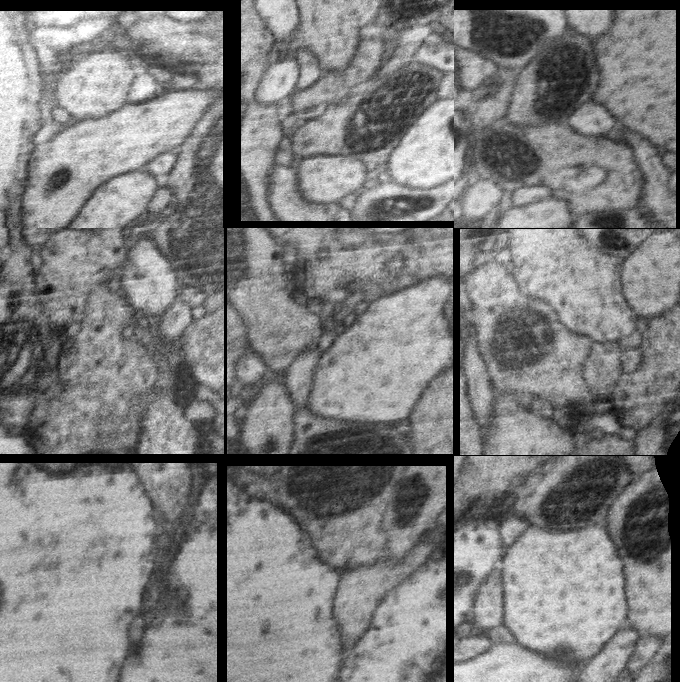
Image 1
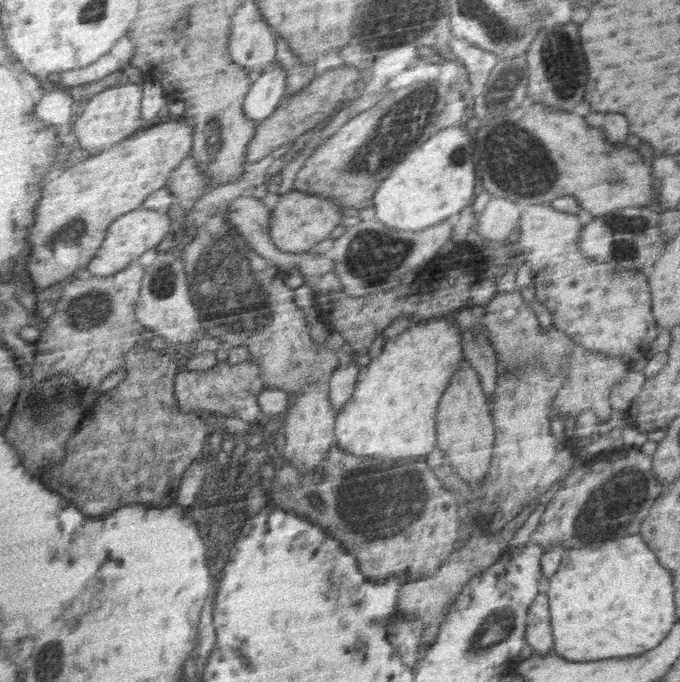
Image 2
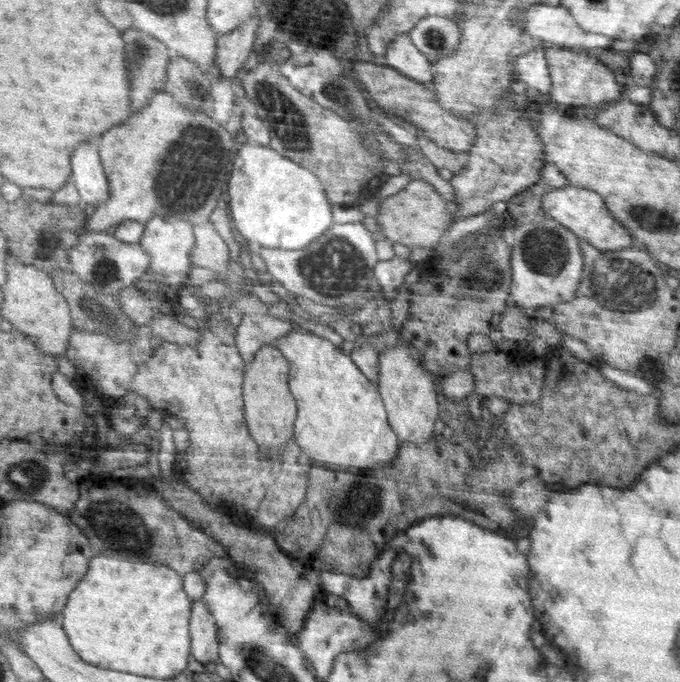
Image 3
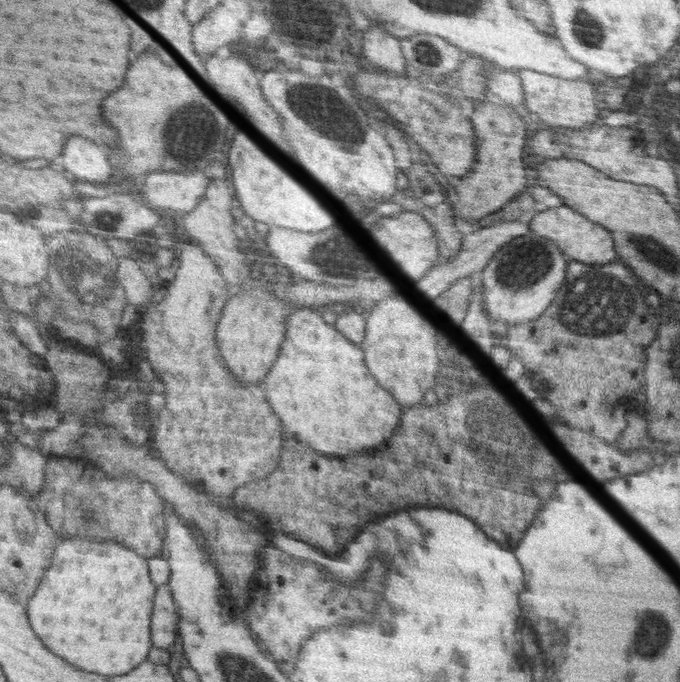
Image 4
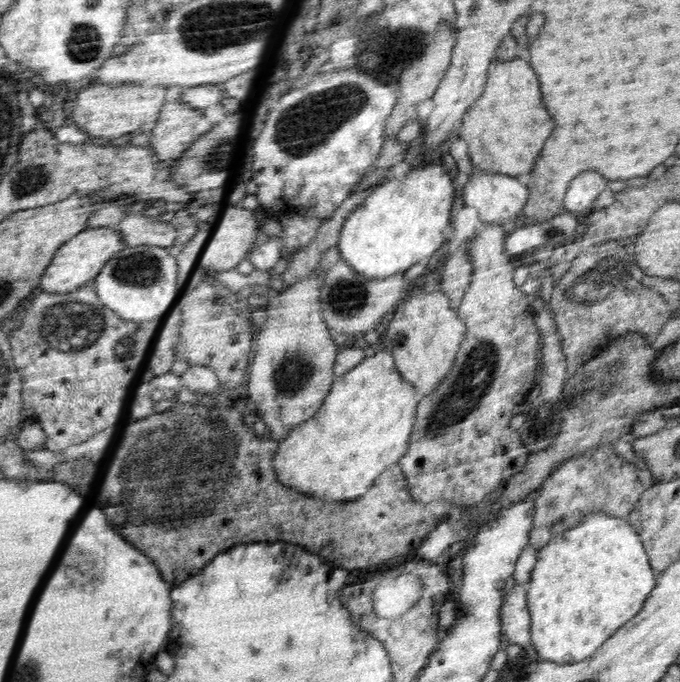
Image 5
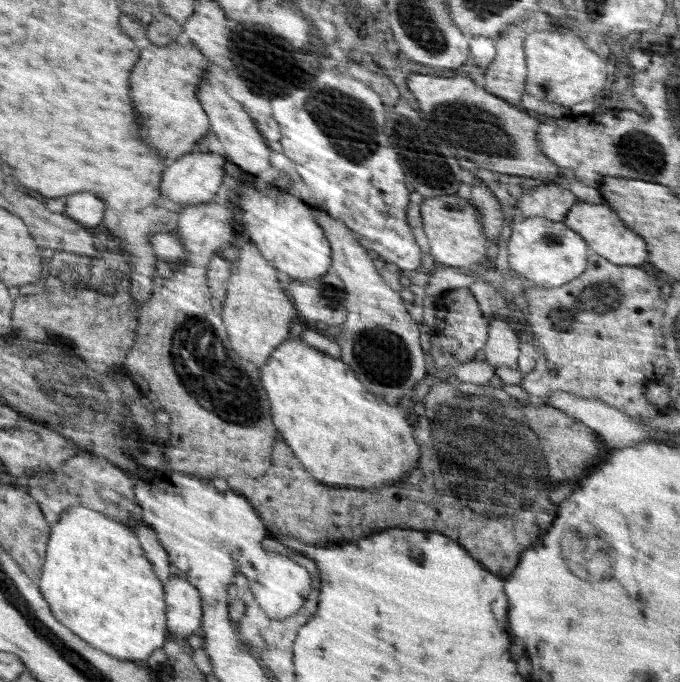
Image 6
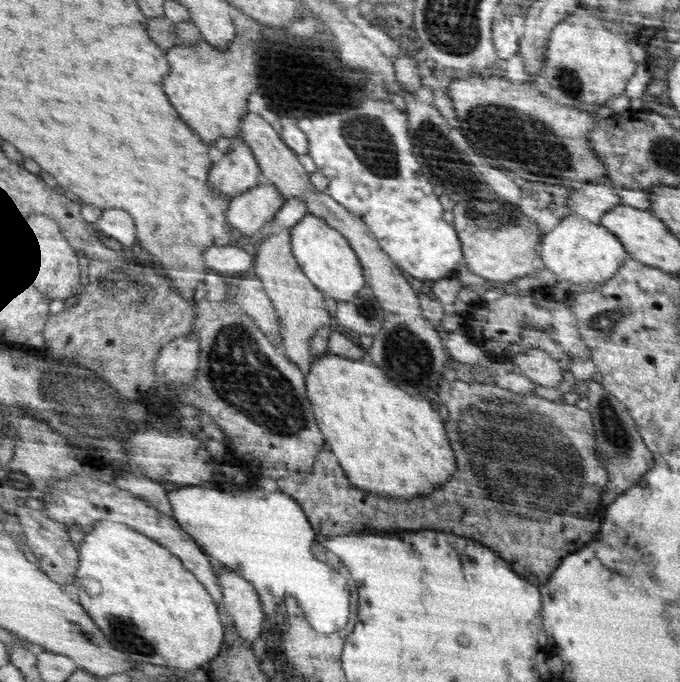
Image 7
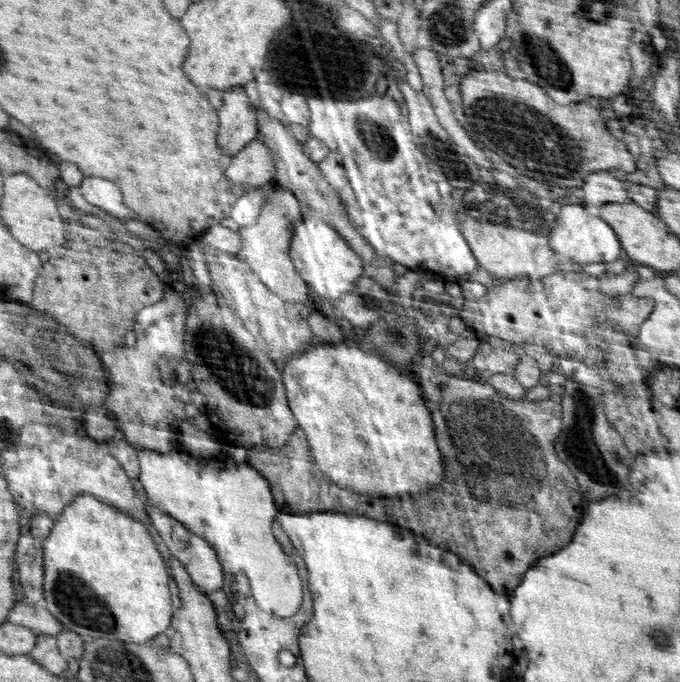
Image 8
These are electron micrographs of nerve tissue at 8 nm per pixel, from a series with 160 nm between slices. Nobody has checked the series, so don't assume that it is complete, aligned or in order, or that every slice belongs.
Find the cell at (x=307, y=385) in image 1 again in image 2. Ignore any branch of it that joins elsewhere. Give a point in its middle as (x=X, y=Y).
(x=339, y=386)

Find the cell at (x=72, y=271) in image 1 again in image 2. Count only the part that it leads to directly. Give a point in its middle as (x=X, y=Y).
(x=94, y=326)

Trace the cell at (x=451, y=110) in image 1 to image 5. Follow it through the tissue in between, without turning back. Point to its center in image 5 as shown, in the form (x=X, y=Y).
(x=401, y=222)

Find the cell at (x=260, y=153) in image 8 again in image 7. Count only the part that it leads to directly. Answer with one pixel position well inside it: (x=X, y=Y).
(x=248, y=214)

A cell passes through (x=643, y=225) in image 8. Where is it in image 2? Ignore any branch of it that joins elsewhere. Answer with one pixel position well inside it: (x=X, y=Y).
(x=130, y=234)

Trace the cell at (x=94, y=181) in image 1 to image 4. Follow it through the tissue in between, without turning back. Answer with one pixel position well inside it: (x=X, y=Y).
(x=649, y=231)

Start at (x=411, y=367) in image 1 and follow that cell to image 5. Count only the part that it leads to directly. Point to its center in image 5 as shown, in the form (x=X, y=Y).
(x=362, y=426)

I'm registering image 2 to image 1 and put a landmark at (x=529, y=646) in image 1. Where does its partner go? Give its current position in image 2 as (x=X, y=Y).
(x=588, y=666)

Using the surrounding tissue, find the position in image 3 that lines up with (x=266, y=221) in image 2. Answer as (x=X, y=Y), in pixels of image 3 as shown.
(x=430, y=208)

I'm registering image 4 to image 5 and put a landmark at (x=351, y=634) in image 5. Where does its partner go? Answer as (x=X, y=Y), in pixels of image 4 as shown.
(x=346, y=617)

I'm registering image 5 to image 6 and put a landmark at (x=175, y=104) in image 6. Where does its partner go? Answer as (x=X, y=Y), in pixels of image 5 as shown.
(x=490, y=103)

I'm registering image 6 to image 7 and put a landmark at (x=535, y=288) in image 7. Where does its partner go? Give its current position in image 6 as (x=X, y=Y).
(x=509, y=280)

